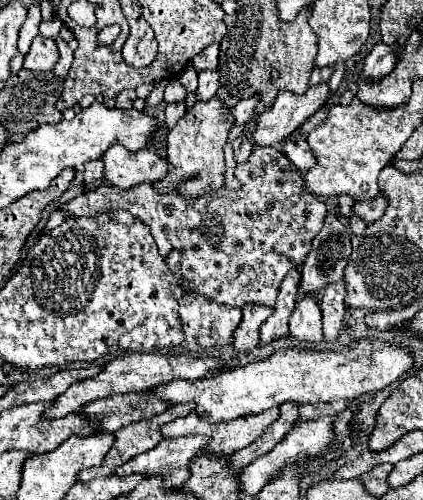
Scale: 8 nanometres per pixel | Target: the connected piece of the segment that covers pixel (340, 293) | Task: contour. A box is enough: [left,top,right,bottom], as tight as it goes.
[322,279,346,341]

